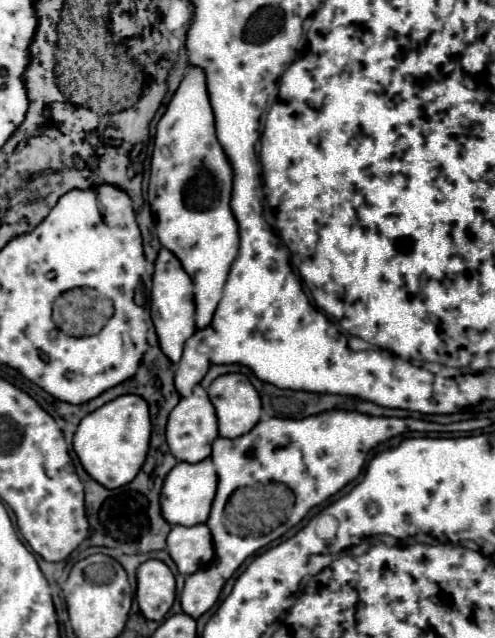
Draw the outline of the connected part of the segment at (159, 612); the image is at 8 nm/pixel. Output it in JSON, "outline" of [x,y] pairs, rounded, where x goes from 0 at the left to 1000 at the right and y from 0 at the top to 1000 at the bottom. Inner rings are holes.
{"outline":[[[297,878],[277,890],[277,947],[297,972],[329,972],[354,940],[354,906],[325,878]]]}

